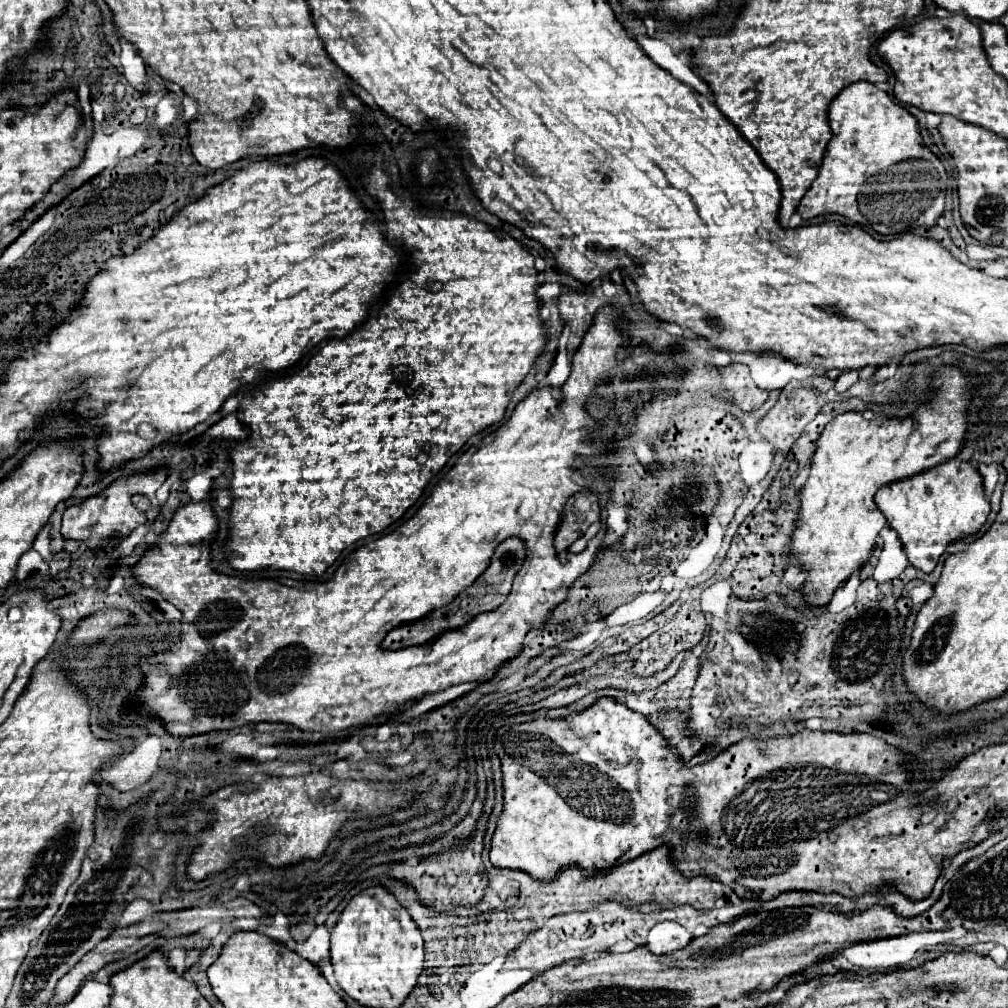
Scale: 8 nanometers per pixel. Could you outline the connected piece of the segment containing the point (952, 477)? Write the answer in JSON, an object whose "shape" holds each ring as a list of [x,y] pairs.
{"shape":[[[951,458],[913,478],[883,486],[875,494],[875,504],[885,514],[889,528],[899,534],[911,566],[925,574],[935,570],[951,542],[977,534],[991,510],[979,472],[959,458]]]}

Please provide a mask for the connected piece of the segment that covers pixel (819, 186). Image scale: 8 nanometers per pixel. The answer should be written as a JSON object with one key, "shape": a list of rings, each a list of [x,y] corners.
{"shape":[[[855,82],[837,94],[835,102],[829,106],[829,128],[833,138],[827,144],[823,164],[811,188],[801,198],[797,212],[803,220],[811,220],[823,214],[841,214],[855,224],[869,226],[879,234],[903,234],[909,228],[933,226],[945,208],[945,182],[947,172],[941,160],[923,146],[917,120],[899,106],[887,92],[875,88],[869,82]]]}

